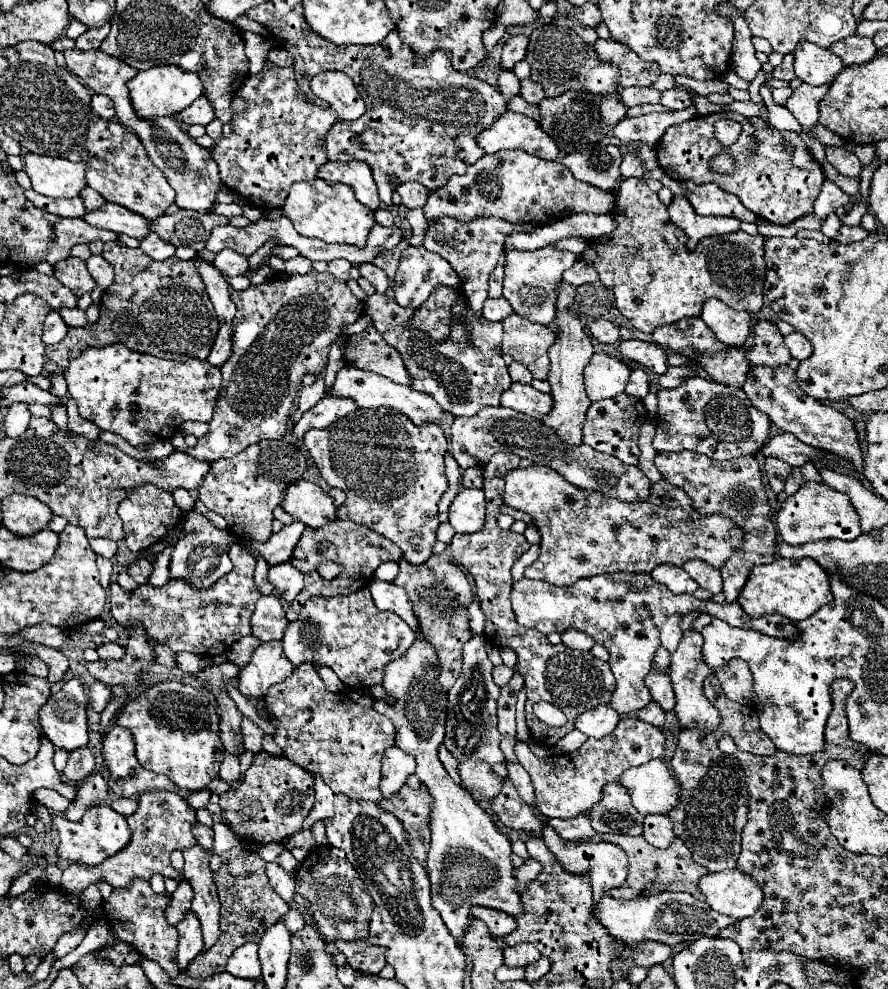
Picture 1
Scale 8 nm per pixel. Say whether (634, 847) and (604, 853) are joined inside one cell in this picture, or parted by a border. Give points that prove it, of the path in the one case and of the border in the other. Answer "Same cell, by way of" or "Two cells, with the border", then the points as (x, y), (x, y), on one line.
Two cells, with the border (586, 840), (588, 843), (610, 842), (622, 848), (627, 855), (628, 866), (625, 883), (618, 888), (613, 888), (608, 895)

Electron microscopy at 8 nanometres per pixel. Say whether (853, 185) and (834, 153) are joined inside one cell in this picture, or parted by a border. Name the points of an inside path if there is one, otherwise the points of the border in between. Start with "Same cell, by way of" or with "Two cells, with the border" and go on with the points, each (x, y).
Two cells, with the border (826, 161), (829, 164), (831, 164), (832, 167), (835, 167), (836, 171), (842, 172), (845, 176), (849, 176), (849, 178), (860, 179)

